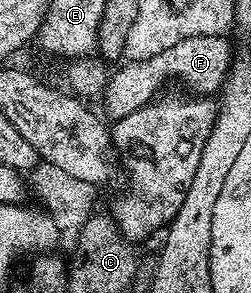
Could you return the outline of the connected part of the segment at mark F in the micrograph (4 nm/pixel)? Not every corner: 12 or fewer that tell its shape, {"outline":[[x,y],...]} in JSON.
{"outline":[[227,36],[194,37],[107,78],[112,119],[152,104],[173,77],[216,95],[232,68]]}

